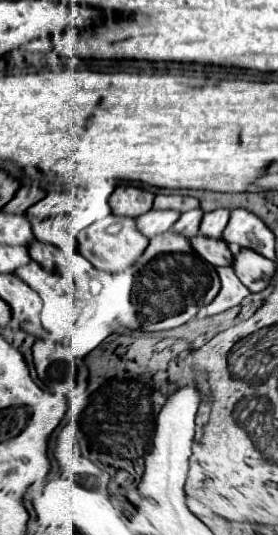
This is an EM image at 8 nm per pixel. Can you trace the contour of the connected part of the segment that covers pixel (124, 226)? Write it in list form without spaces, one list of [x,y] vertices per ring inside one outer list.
[[[111,216],[107,220],[91,224],[87,230],[79,234],[79,250],[81,254],[97,268],[107,272],[119,272],[135,264],[135,260],[145,252],[149,238],[143,236],[137,228],[135,218],[129,216]]]

